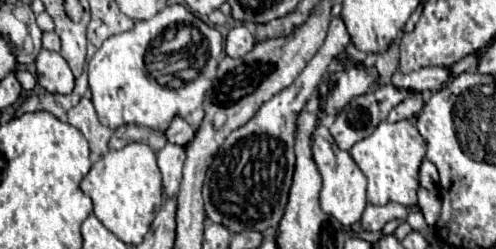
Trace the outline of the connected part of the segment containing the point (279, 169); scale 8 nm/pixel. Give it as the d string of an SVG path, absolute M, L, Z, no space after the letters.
M334 17L328 29L328 37L306 69L296 77L296 81L286 87L282 93L264 103L258 113L240 129L232 131L224 145L220 147L214 163L210 165L204 181L204 209L206 215L214 223L222 223L230 229L230 233L242 231L260 231L276 229L288 201L288 191L294 175L294 143L298 131L298 113L307 108L309 111L319 109L316 98L318 83L322 82L332 65L334 57L350 45L350 33L346 33L346 25L340 17Z

